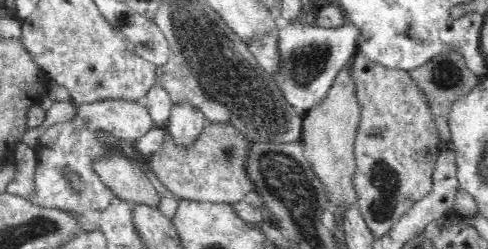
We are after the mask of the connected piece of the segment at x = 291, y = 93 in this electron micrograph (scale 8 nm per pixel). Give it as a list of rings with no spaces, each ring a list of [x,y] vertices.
[[[297,20],[291,24],[282,23],[277,34],[279,70],[274,80],[295,110],[308,112],[317,106],[319,100],[324,100],[336,76],[351,64],[354,54],[358,52],[360,30],[349,22],[335,28],[321,28]]]

